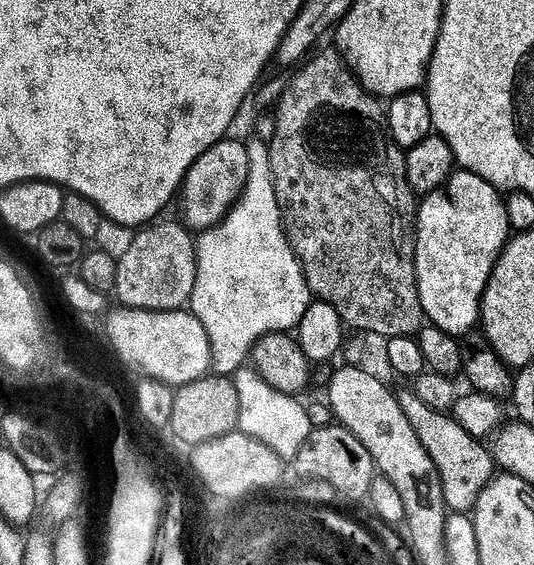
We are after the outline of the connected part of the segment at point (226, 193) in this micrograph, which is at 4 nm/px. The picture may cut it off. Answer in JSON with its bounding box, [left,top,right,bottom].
[179,139,249,231]

